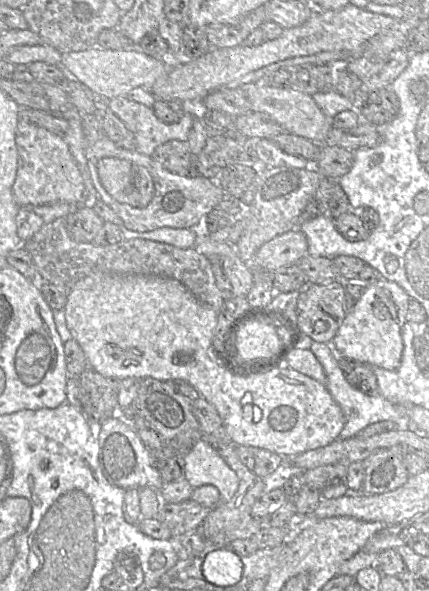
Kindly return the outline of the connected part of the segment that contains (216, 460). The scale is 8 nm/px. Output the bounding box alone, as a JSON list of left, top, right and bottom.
[184,439,239,504]

